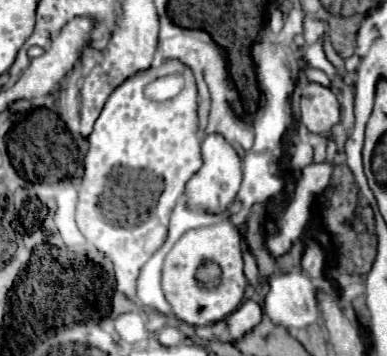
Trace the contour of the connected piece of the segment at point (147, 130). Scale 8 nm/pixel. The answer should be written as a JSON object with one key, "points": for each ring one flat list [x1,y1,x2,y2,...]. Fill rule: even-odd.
{"points":[[165,61,157,69,147,69,135,77,129,77,107,99,87,141,89,151,85,155,85,175,79,189,77,225,85,239,93,243,107,259,111,259,117,291,133,301,141,267,163,245,167,237,169,215,177,199,183,195,185,183,193,173,199,171,199,165,203,163,201,141,197,139,197,87,191,69,179,61],[147,169,161,169,161,177,155,177]]}

